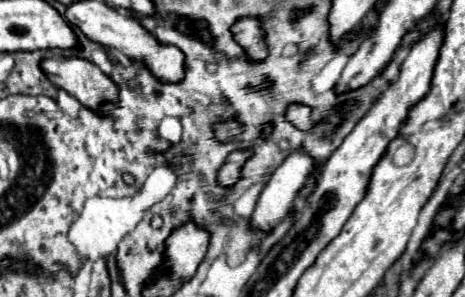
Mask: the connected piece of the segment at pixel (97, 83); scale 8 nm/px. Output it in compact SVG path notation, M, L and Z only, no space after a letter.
M42 59L40 67L56 87L68 91L90 109L96 109L104 99L116 99L116 85L112 79L88 59Z

